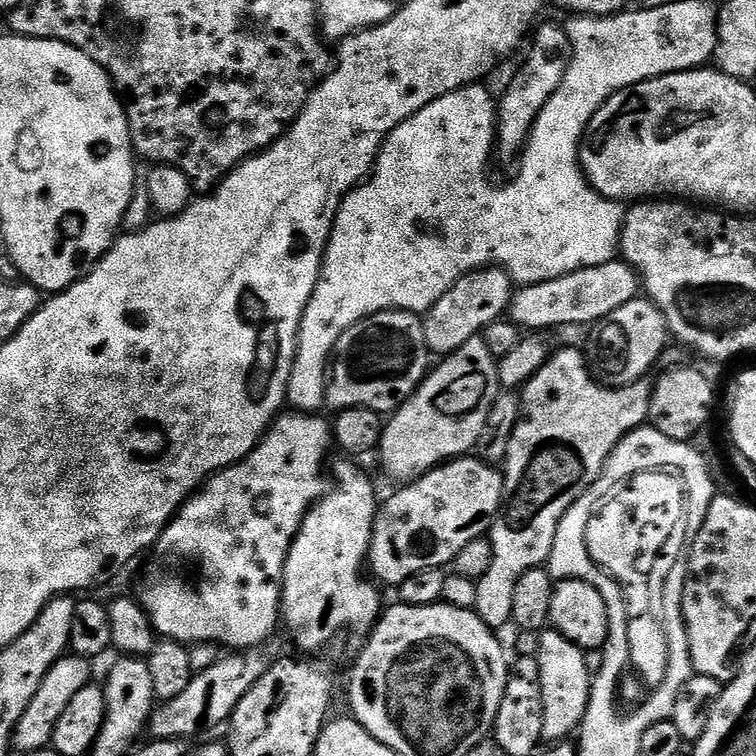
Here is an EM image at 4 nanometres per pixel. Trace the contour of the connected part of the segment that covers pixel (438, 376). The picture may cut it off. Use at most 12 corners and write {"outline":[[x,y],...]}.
{"outline":[[483,335],[437,364],[380,435],[411,482],[471,453],[502,395]]}

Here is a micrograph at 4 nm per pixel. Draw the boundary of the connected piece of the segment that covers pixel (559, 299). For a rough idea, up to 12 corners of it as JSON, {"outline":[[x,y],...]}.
{"outline":[[617,258],[513,295],[521,330],[602,322],[642,281]]}

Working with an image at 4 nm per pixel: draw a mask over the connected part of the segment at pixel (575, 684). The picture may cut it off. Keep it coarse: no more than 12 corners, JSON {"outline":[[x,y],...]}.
{"outline":[[539,633],[542,734],[564,742],[584,722],[594,676],[585,649]]}

